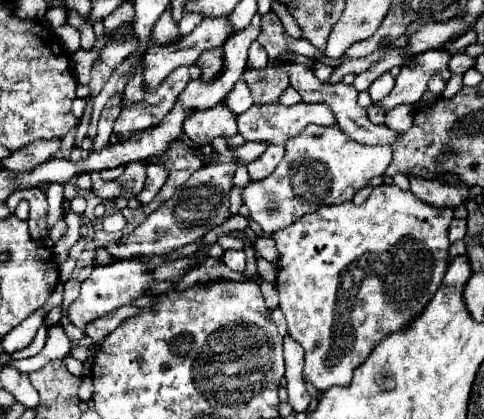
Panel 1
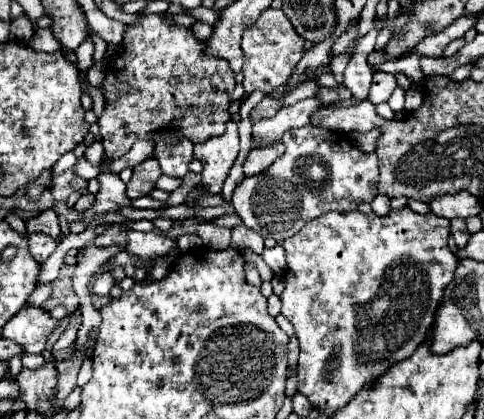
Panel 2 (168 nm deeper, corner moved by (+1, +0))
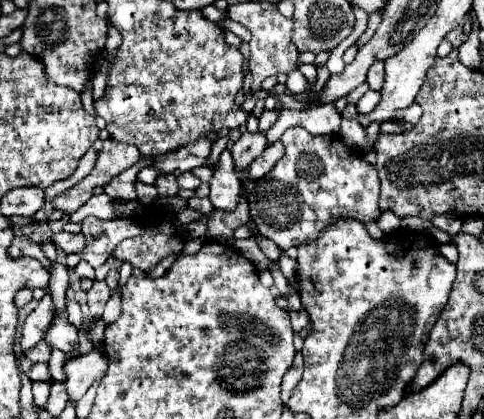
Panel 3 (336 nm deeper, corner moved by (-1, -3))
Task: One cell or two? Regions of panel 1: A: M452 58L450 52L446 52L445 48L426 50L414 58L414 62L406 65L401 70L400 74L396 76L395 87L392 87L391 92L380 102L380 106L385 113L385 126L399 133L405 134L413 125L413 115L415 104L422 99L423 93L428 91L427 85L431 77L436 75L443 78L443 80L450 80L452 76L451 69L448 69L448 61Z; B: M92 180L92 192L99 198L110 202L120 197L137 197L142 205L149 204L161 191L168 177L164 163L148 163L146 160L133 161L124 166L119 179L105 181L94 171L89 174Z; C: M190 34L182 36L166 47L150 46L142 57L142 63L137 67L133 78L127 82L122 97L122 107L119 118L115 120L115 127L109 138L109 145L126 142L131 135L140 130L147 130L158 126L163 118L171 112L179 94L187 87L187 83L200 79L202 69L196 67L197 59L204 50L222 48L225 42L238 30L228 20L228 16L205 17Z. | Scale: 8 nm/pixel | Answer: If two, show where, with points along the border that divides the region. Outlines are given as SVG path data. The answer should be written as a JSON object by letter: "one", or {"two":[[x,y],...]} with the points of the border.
{"A":{"two":[[414,105],[408,103],[398,104],[385,111]]},"B":{"two":[[148,163],[145,166],[145,181],[137,196]]},"C":{"two":[[143,62],[142,78],[145,89],[152,89],[158,85],[179,66],[194,66]]}}

